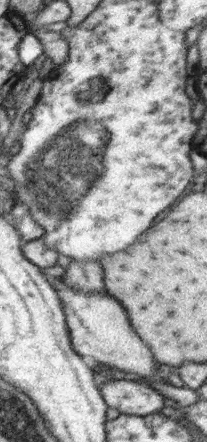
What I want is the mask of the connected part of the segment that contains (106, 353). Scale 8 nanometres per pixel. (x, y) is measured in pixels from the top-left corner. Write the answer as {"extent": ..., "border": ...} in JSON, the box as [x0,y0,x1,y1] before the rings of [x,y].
{"extent":[51,277,166,382],"border":[[[52,277],[51,283],[56,288],[58,296],[63,302],[66,313],[65,319],[71,338],[71,345],[76,354],[90,356],[99,363],[110,368],[118,368],[126,372],[136,373],[140,378],[148,378],[158,382],[166,381],[166,373],[158,370],[150,348],[136,336],[132,330],[126,310],[114,298],[100,294],[100,292],[83,292],[67,286],[63,277]]]}

